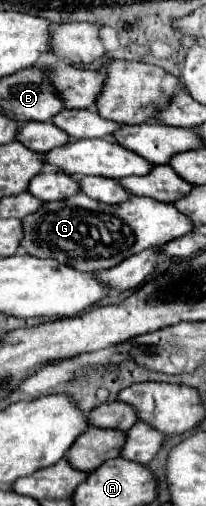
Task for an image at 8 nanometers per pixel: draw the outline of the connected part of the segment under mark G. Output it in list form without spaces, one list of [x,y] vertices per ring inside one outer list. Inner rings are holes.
[[[80,192],[60,202],[48,202],[38,212],[26,216],[22,248],[32,256],[56,258],[82,270],[106,270],[136,252],[182,238],[190,230],[190,218],[178,212],[174,204],[146,196],[132,196],[122,204],[104,204]]]

